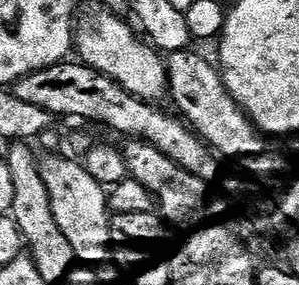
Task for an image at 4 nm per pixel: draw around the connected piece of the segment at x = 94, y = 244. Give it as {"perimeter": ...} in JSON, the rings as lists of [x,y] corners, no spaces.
{"perimeter":[[[61,153],[46,154],[40,160],[43,185],[47,185],[47,197],[51,197],[51,213],[63,229],[63,237],[71,241],[78,260],[85,265],[101,263],[111,255],[109,221],[111,212],[106,188],[87,173],[84,162],[64,159]]]}

